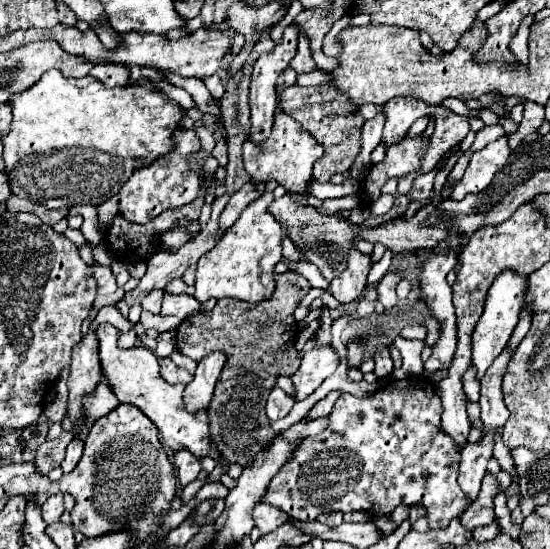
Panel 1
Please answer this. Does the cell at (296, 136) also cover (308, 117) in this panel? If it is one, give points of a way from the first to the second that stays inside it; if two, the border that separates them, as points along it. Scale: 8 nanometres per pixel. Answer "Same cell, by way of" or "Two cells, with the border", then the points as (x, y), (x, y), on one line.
Two cells, with the border (279, 110), (292, 116), (324, 146), (323, 157), (313, 168), (314, 179)

